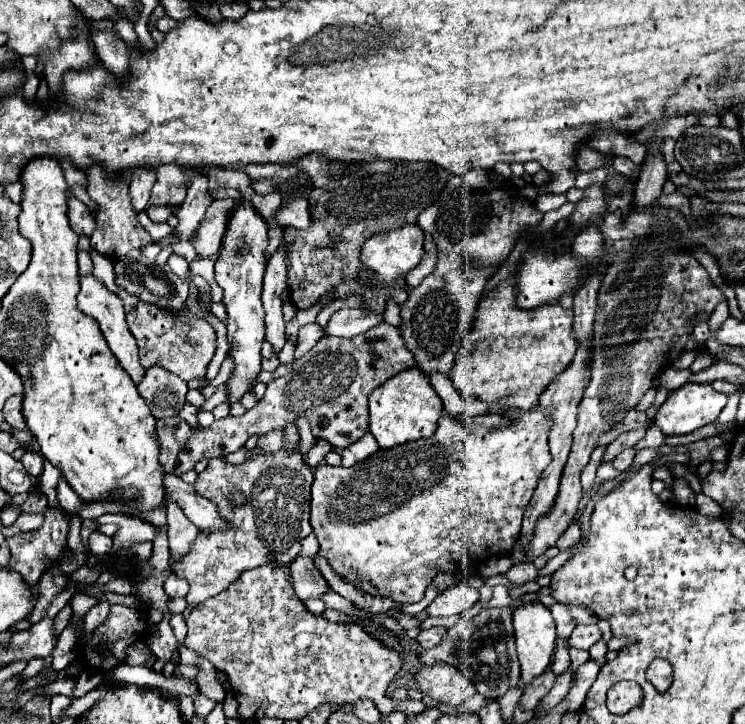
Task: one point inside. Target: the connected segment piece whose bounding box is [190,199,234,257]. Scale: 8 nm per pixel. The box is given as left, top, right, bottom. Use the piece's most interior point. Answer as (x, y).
(206, 239)

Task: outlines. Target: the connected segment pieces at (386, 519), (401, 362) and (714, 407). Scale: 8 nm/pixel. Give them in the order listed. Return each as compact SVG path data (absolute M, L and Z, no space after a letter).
M496 401L490 403L494 409L490 409L486 415L478 415L472 419L472 423L464 423L460 417L454 415L442 415L438 419L438 431L430 439L420 439L412 443L404 443L392 449L380 449L376 455L360 461L358 465L346 469L346 467L330 467L330 465L320 465L314 471L314 483L312 483L312 503L310 503L310 523L312 529L320 541L320 555L324 555L334 571L350 581L354 587L362 589L364 593L378 595L378 597L388 597L394 601L402 603L416 603L422 601L426 587L432 583L432 579L438 573L458 573L460 569L466 569L470 565L478 565L490 557L500 557L500 553L506 553L512 549L518 533L520 533L520 523L522 523L522 513L526 505L530 503L532 491L536 489L542 471L548 467L552 461L550 447L548 447L548 433L552 429L552 411L542 409L540 405L532 409L516 409L508 407L506 401Z
M386 321L372 327L370 331L362 333L362 335L352 337L352 339L324 335L302 359L298 359L294 363L294 369L288 375L270 381L264 399L258 401L256 407L246 411L242 417L228 415L224 419L216 419L210 427L206 427L202 431L192 431L190 425L178 415L170 417L170 419L160 419L156 423L156 433L160 439L160 463L164 463L166 473L184 475L184 473L192 471L200 459L226 457L228 453L242 449L244 443L248 441L248 437L264 435L264 433L274 431L274 429L284 429L296 417L308 417L314 437L328 441L332 447L344 449L344 447L356 443L360 439L360 435L368 433L368 425L370 425L370 421L368 421L368 397L372 395L372 391L376 387L380 387L380 383L386 383L388 379L392 379L394 375L398 375L400 371L406 371L410 367L416 367L416 363L412 361L412 353L404 347L404 341L400 339L398 329Z
M686 383L684 387L680 387L668 395L668 399L662 403L662 407L656 413L654 423L660 427L660 431L664 435L686 435L686 433L692 433L692 431L708 425L708 423L714 423L726 405L726 399L728 397L724 393L714 391L712 385Z

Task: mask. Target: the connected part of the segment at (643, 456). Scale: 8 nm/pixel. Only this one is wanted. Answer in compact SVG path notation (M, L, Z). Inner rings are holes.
M640 449L640 451L636 453L636 459L634 459L632 467L644 465L644 463L648 463L648 461L656 459L656 457L660 457L660 451L658 451L658 449Z

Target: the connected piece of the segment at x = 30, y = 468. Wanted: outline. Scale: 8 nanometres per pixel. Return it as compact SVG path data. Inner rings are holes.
M26 451L20 461L22 461L22 465L26 467L28 475L32 475L32 477L40 477L40 475L42 475L42 455L40 455L40 453Z

